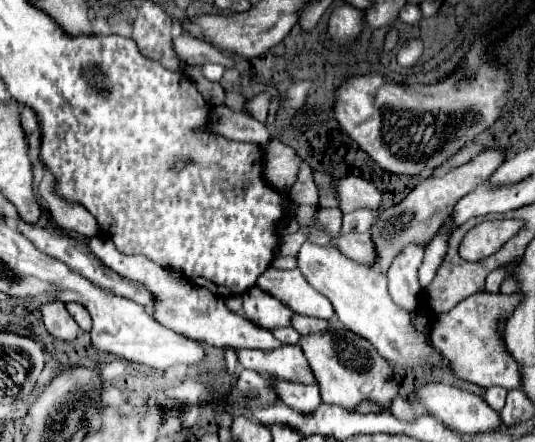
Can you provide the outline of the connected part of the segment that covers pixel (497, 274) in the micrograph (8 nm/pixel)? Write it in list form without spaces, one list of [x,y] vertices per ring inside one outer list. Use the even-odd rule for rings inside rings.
[[[502,266],[493,270],[486,278],[485,291],[489,293],[498,293],[501,283],[506,279],[514,277],[516,269],[513,270],[511,275],[508,275],[508,270]]]

